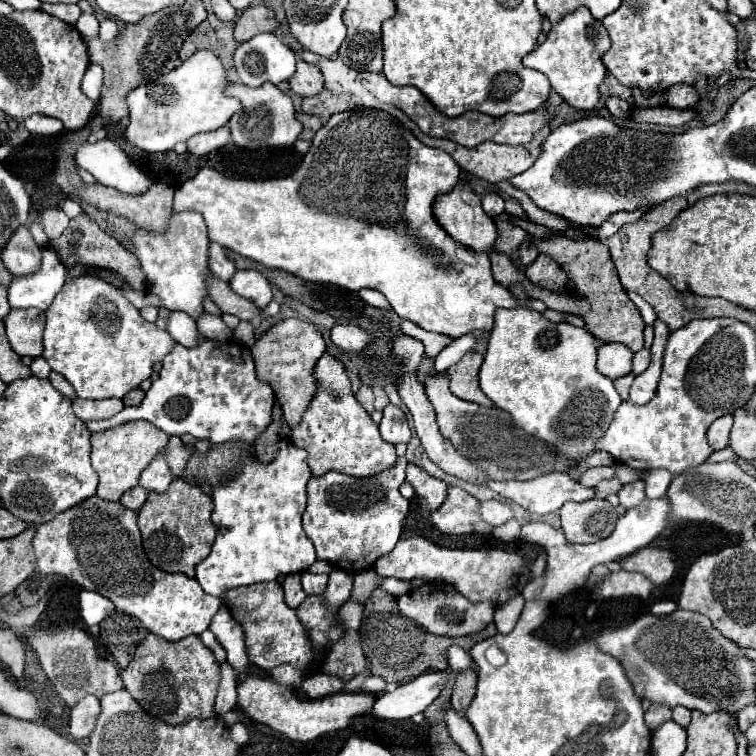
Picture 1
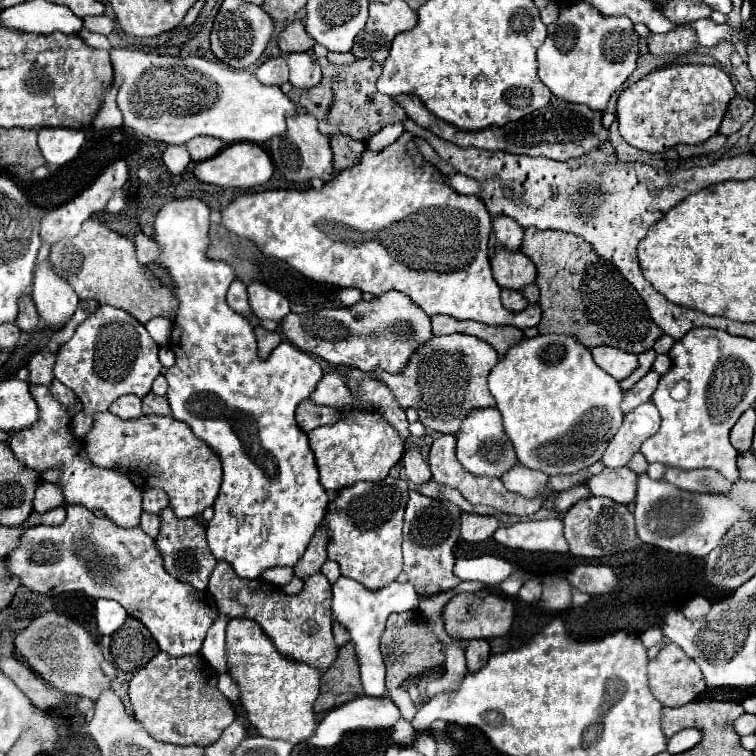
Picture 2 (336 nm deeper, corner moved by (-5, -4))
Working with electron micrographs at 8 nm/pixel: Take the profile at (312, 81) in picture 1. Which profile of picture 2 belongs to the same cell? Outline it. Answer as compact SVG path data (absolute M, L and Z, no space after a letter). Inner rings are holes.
M291 53L289 59L289 83L297 89L311 89L321 81L321 65L307 53Z

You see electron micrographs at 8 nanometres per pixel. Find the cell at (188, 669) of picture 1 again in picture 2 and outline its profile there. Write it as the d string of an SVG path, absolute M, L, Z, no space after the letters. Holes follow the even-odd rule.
M161 651L129 681L129 701L151 737L175 745L207 747L235 719L233 705L217 689L217 673L199 655L171 657Z

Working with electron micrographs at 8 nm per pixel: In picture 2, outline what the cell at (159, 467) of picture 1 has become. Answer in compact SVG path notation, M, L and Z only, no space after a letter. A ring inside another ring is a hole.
M143 489L143 511L161 513L165 507L169 507L169 499L167 499L165 491Z

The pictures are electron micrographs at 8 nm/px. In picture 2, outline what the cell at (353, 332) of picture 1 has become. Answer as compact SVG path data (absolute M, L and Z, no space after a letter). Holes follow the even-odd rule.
M387 291L369 303L359 301L353 307L315 309L301 315L289 313L279 325L285 339L295 347L333 365L347 365L361 371L381 369L387 373L401 373L411 355L433 337L427 313L399 291Z

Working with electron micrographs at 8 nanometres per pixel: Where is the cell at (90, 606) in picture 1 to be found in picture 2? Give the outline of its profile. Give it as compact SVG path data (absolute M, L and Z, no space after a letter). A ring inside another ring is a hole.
M97 599L95 619L97 619L97 629L99 629L99 633L101 633L101 635L111 635L113 631L117 631L117 629L125 623L127 611L125 611L123 605L119 605L117 601Z

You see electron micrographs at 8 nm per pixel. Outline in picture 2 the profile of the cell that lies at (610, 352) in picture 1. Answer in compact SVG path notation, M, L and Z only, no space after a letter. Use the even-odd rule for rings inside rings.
M603 345L603 347L591 349L591 353L593 353L595 363L605 373L609 373L611 377L615 377L617 381L627 379L639 367L639 361L637 361L637 355L635 353L627 353L627 351L615 349L615 347Z

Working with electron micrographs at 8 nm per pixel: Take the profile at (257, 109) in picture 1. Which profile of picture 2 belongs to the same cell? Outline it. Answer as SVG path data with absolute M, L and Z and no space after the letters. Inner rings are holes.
M307 113L293 115L287 119L287 135L279 139L271 139L267 145L267 151L271 155L273 165L285 175L289 181L311 181L313 177L319 177L323 181L329 181L333 177L331 169L331 147L329 147L329 137L319 133L315 117Z

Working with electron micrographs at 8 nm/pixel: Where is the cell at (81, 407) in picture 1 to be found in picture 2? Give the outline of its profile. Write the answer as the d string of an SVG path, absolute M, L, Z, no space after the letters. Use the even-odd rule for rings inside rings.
M125 395L125 397L119 397L111 407L109 411L113 415L117 415L119 419L137 419L141 417L141 399L137 395Z

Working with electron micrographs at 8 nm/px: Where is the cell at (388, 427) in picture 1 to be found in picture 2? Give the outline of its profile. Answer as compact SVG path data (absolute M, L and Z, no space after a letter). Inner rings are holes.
M415 443L407 445L407 449L403 453L403 459L401 459L401 465L405 467L407 477L417 485L421 485L421 483L431 479L431 471L427 467L427 461L421 455L421 447L415 445Z

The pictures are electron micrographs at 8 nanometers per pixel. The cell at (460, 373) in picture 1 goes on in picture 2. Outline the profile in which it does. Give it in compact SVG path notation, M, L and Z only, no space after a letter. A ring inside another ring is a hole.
M453 333L445 337L431 337L427 345L415 351L403 373L391 375L377 371L377 379L393 391L403 409L417 409L419 421L425 427L439 433L457 433L469 409L495 407L495 399L487 389L487 375L497 361L499 355L491 345L465 333Z

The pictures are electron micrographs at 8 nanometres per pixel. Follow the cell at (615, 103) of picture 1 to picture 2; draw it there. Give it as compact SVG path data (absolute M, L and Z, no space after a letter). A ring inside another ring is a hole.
M667 65L625 87L617 99L621 137L647 153L661 153L679 143L697 145L719 131L729 101L735 97L729 75L715 65Z

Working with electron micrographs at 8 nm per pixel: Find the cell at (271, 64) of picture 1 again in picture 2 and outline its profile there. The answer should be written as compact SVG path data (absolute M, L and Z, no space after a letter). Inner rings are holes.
M287 55L267 59L265 63L261 63L257 67L255 75L263 85L283 85L283 83L287 83L287 75L289 75Z

